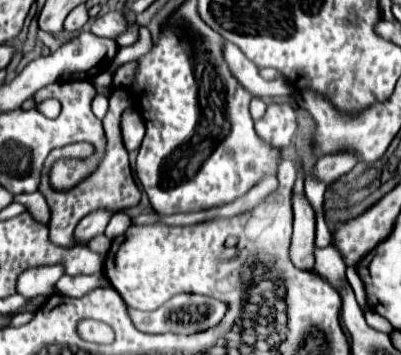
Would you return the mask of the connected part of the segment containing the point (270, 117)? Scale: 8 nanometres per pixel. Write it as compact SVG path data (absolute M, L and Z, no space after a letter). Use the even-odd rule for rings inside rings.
M271 104L265 112L265 118L255 124L257 134L277 148L289 146L297 129L297 113L290 104Z

